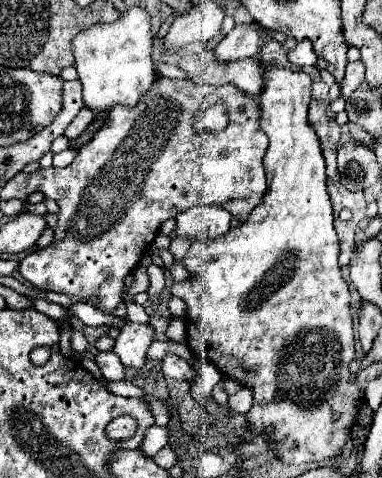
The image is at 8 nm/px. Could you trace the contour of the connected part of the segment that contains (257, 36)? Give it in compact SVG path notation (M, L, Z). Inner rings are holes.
M255 21L249 25L237 25L215 47L215 55L219 61L237 61L245 57L257 57L257 53L261 51L265 41L271 37L271 33L273 31L267 31Z

